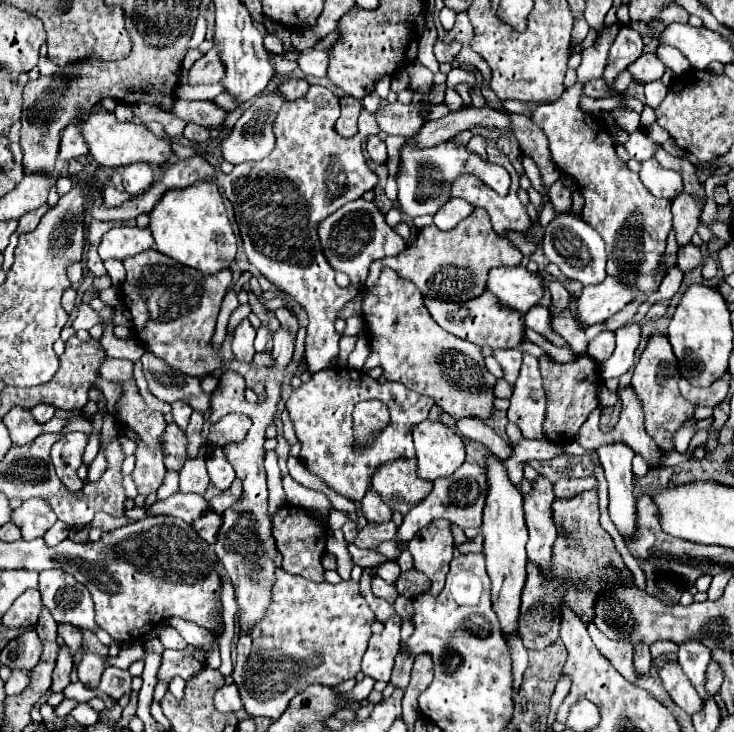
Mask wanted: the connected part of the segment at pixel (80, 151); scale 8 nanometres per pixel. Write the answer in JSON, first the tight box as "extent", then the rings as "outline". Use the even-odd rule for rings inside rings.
{"extent":[60,125,90,161],"outline":[[[68,125],[66,131],[62,133],[62,139],[60,139],[60,159],[62,161],[70,161],[70,159],[76,159],[76,157],[86,157],[90,151],[86,147],[86,141],[84,141],[84,135],[80,131],[80,127],[76,125]]]}

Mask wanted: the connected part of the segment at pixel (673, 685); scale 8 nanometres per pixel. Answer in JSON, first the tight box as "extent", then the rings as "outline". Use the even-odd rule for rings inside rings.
{"extent":[660,663,704,715],"outline":[[[666,663],[660,669],[660,679],[672,701],[682,707],[688,715],[694,715],[702,709],[704,701],[698,697],[698,693],[694,693],[694,687],[686,681],[686,675],[682,673],[678,663]]]}

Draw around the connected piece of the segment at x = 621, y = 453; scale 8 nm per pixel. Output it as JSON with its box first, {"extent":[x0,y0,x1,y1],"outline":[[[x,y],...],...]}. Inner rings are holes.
{"extent":[596,441,636,537],"outline":[[[616,441],[612,445],[598,447],[596,453],[600,457],[600,463],[608,479],[610,519],[624,537],[630,537],[630,533],[634,533],[634,521],[636,521],[636,495],[632,483],[634,475],[630,465],[634,451],[622,441]]]}

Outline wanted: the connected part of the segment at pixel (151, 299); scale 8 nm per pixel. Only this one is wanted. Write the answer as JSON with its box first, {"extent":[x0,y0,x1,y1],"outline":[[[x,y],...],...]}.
{"extent":[120,249,232,379],"outline":[[[154,249],[126,257],[122,263],[126,279],[120,287],[120,299],[132,315],[132,335],[136,339],[140,337],[144,349],[164,359],[170,367],[196,379],[204,379],[222,369],[224,359],[220,347],[214,347],[212,337],[220,303],[232,283],[232,273],[224,269],[222,273],[202,277],[196,269],[186,269]]]}

